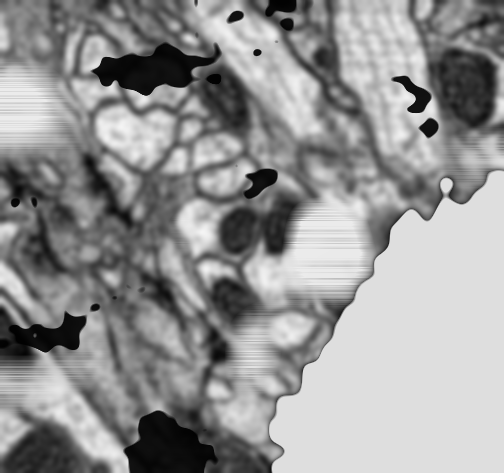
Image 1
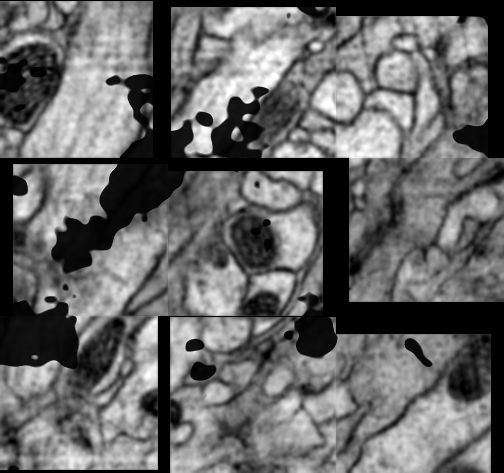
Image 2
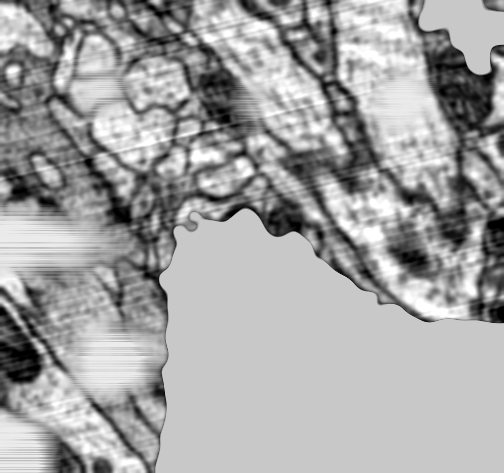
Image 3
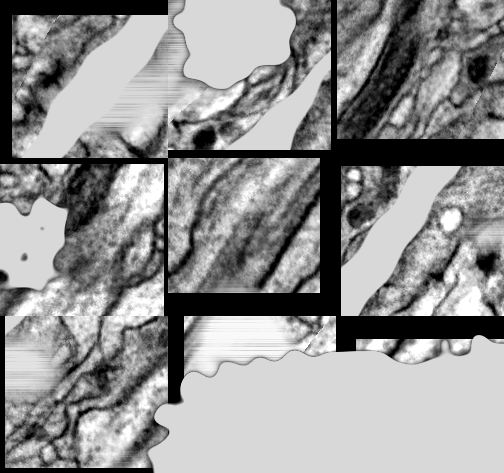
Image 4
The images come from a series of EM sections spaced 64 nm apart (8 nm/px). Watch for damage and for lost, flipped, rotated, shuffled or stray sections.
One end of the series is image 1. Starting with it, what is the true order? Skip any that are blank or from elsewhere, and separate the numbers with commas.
1, 3, 2, 4

